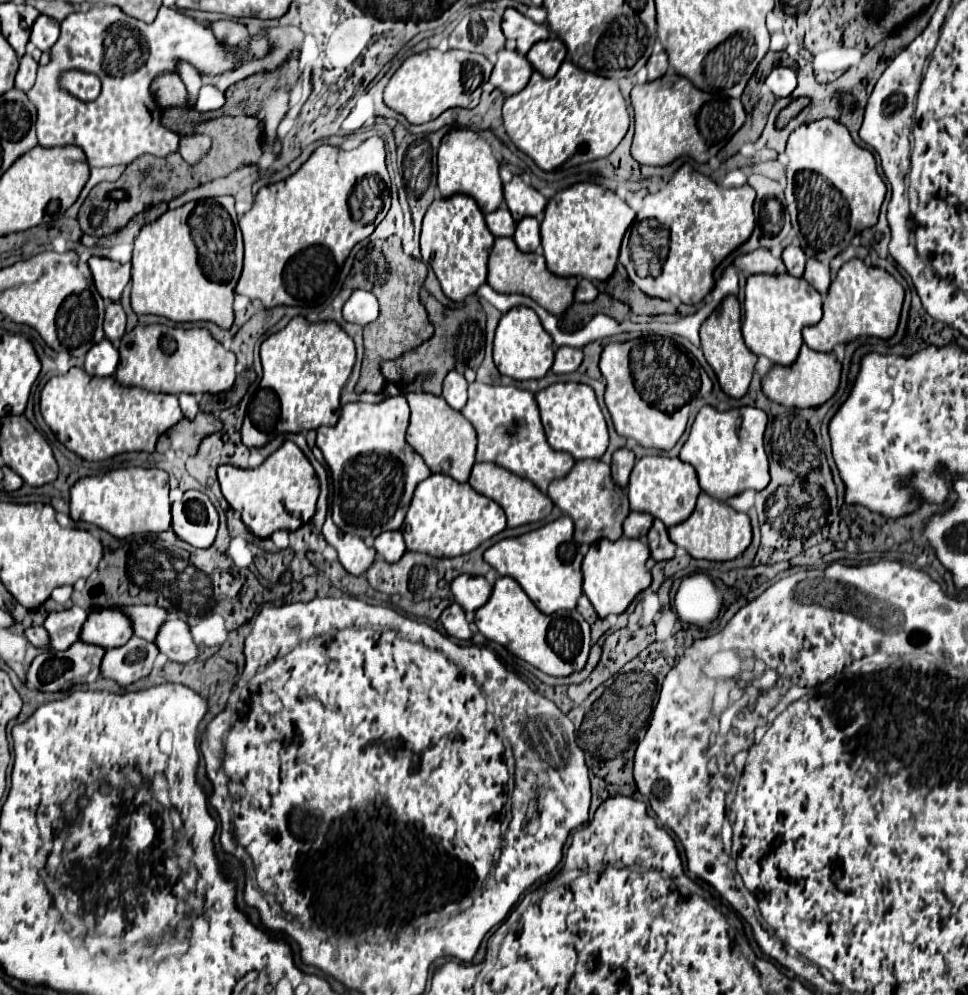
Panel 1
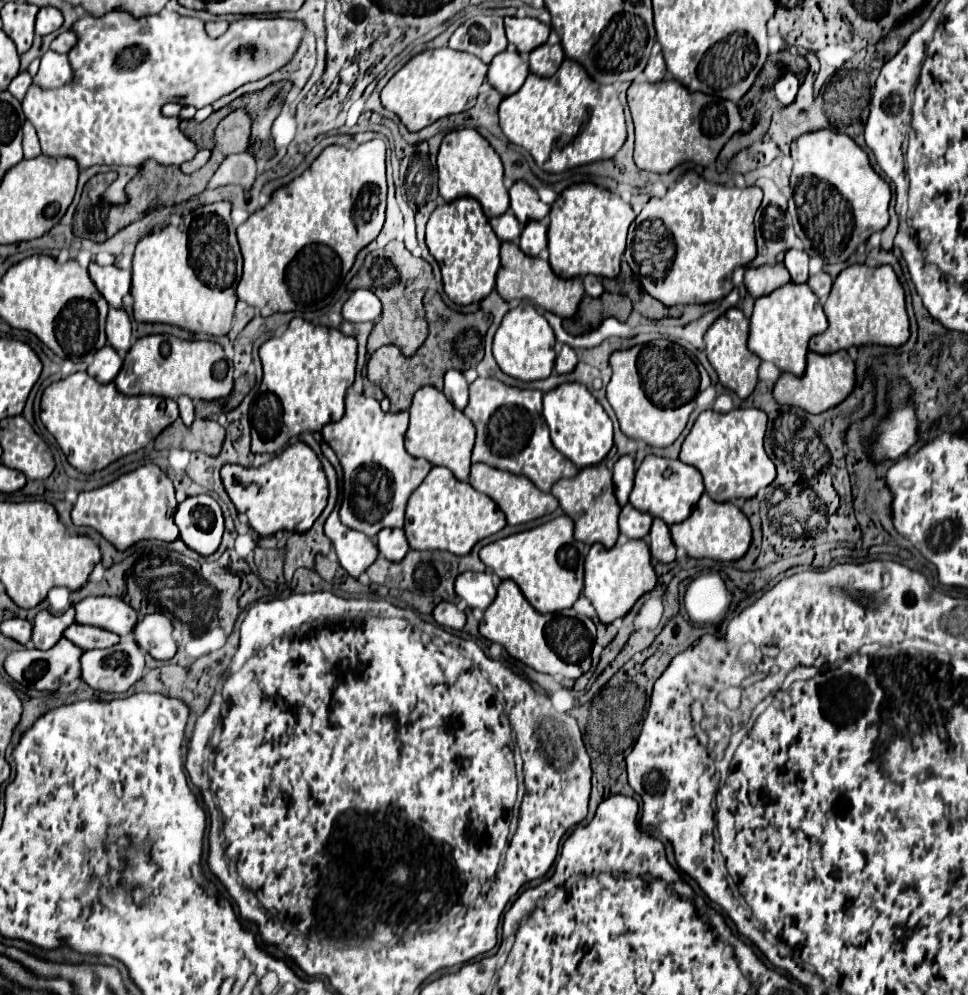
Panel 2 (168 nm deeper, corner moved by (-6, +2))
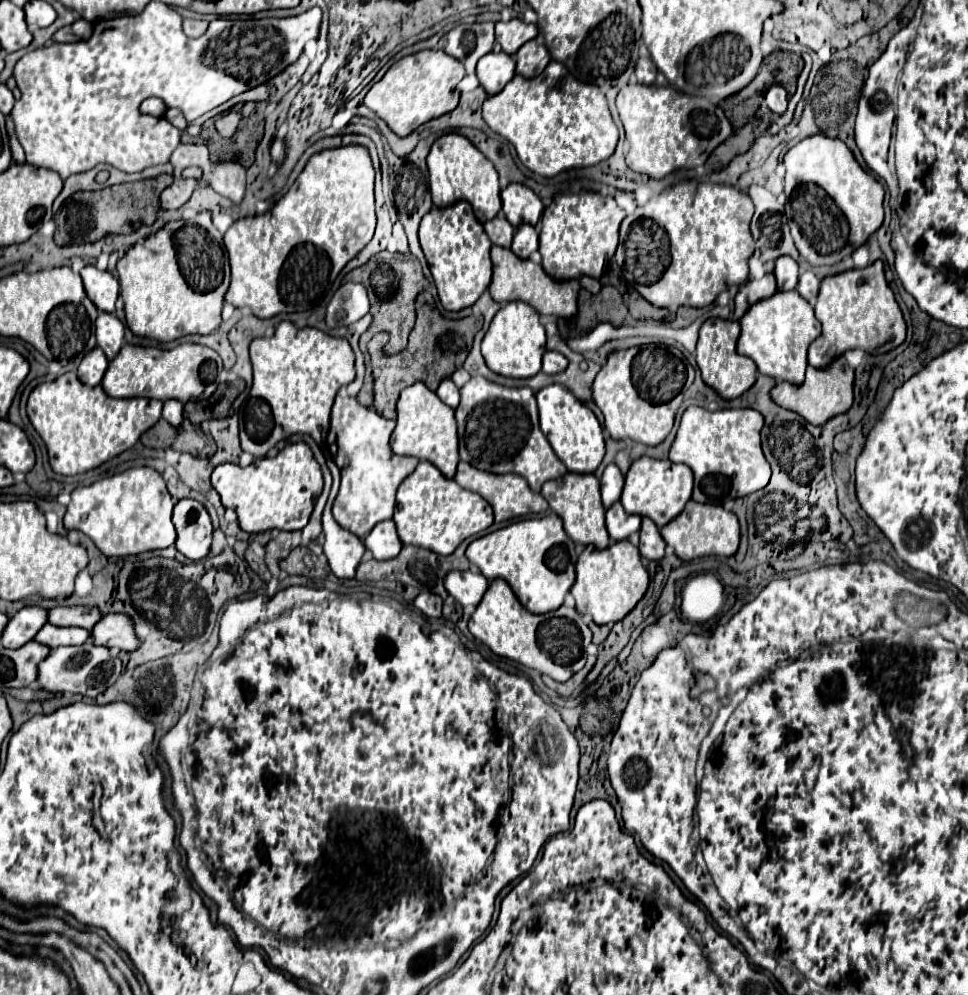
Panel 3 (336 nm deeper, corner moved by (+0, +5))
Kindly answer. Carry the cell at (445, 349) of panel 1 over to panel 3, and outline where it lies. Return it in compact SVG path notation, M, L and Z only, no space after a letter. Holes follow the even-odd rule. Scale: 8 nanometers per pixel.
M423 295L417 297L415 305L417 305L417 323L409 335L409 345L405 351L401 351L397 355L381 353L379 335L373 337L367 345L369 355L371 355L371 365L373 365L373 377L375 377L375 403L373 403L373 407L379 415L383 415L387 419L397 417L395 405L397 405L399 393L405 387L409 387L417 381L423 381L431 391L435 391L441 379L451 377L451 373L465 363L467 353L471 351L471 345L473 345L473 337L477 333L475 317L465 317L465 319L457 319L457 321L447 319L439 313L439 309L425 303Z

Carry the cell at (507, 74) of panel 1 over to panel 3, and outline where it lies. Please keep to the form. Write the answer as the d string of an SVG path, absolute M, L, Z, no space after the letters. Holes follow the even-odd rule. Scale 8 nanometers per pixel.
M501 49L483 55L477 63L477 77L487 95L497 95L515 75L515 59Z

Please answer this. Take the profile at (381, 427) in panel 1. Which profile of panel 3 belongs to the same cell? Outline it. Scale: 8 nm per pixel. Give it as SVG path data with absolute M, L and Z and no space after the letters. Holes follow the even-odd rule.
M335 397L331 427L325 437L333 461L337 463L337 467L341 467L341 489L333 503L333 517L343 529L355 533L361 539L377 523L393 519L395 493L419 463L419 459L415 457L401 457L391 451L389 439L393 429L395 421L389 421L377 411L363 407L355 397Z

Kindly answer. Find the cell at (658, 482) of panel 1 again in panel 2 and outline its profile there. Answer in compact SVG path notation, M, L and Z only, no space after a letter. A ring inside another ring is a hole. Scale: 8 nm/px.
M649 454L635 472L635 484L629 496L633 508L661 518L667 526L683 522L695 508L699 496L703 494L703 478L697 468L683 464L681 460L669 460Z

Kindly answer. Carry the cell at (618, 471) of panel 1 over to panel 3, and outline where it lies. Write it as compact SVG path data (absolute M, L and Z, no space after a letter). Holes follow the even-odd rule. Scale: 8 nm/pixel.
M611 463L605 467L601 477L601 497L605 509L609 509L621 497L621 491L623 491L623 473L615 463Z

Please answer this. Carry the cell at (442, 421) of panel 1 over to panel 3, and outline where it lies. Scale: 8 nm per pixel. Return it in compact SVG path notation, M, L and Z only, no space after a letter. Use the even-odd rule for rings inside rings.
M415 383L401 391L397 401L397 427L391 437L391 449L397 455L413 455L433 463L445 477L453 477L459 463L459 435L455 411L447 407L427 385Z

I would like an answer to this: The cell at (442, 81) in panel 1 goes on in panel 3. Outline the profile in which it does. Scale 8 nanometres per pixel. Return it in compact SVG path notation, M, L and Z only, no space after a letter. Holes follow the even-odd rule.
M441 49L419 51L395 61L383 79L369 89L365 105L375 111L393 129L393 133L405 137L419 125L441 117L459 105L457 85L463 77L463 63L455 61L455 57L443 53Z

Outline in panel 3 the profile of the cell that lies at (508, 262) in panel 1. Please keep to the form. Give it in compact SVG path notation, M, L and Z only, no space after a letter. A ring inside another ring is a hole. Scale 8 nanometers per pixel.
M493 245L491 247L491 261L493 261L493 279L489 285L489 293L497 303L509 303L509 301L523 301L537 309L537 313L543 315L555 315L555 317L571 317L577 313L577 293L579 293L579 281L555 281L549 277L539 263L533 263L531 259L519 259L511 249L503 249Z

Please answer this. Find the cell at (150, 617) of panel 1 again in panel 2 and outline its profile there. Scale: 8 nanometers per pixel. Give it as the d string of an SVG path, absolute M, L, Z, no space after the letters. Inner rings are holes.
M89 596L75 604L75 622L125 636L137 622L137 616L135 610L123 600L109 596Z

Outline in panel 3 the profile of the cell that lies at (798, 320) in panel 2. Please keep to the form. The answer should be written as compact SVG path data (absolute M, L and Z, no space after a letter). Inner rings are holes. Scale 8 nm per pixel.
M777 291L771 297L751 305L741 317L741 337L737 351L755 361L759 373L769 375L777 381L803 383L807 367L807 347L819 337L821 323L813 315L813 307L799 297L799 291Z

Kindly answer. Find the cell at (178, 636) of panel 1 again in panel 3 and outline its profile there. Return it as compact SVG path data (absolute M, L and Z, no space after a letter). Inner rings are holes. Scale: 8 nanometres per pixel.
M109 613L105 615L91 631L95 645L107 645L109 649L123 649L135 651L139 649L141 641L135 633L135 623L129 615L123 613Z

